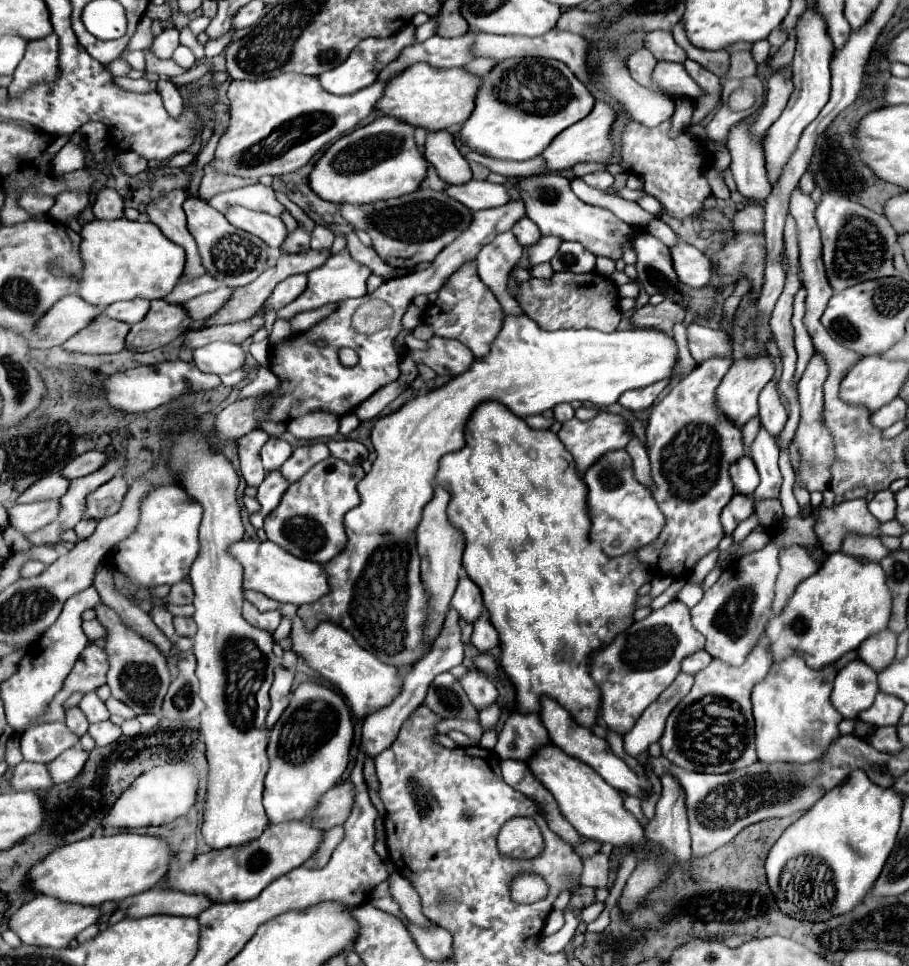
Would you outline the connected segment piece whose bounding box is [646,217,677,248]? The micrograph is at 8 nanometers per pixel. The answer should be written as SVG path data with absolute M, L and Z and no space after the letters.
M654 217L651 223L647 224L646 232L660 239L669 248L675 246L676 234L659 217Z

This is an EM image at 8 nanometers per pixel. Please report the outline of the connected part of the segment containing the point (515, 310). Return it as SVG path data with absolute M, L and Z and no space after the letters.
M509 230L487 244L475 260L479 268L479 278L487 284L487 288L491 288L507 314L523 314L519 302L507 294L507 276L517 266L521 254L523 246L515 242L515 234Z

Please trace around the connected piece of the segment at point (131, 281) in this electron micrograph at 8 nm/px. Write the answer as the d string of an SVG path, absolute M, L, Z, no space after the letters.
M93 220L81 228L79 254L83 268L75 274L79 282L79 296L95 306L109 306L119 300L137 296L155 300L171 292L185 268L185 250L173 244L153 222Z

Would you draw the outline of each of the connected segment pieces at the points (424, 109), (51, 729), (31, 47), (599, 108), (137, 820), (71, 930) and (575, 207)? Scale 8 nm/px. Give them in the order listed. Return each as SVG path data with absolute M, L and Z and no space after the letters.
M415 64L387 84L383 98L375 104L375 110L379 112L379 116L397 118L411 124L413 128L425 128L427 132L445 130L467 120L473 110L473 98L479 84L481 78L471 76L459 68L435 70L427 64Z
M65 722L41 724L27 730L27 734L21 736L21 752L23 752L23 758L29 762L49 764L61 752L65 752L75 744L79 744L79 736L71 734Z
M55 34L31 40L27 44L23 60L15 68L13 82L9 84L9 94L23 92L25 88L43 80L53 80L57 76L57 56L59 56L59 44Z
M597 102L595 110L591 110L591 114L587 114L587 118L583 118L583 122L577 122L575 126L569 126L567 130L563 130L563 134L559 134L559 138L555 138L555 142L551 142L551 146L547 146L547 150L543 150L541 158L545 160L545 168L549 172L559 172L559 170L573 168L579 162L605 164L607 158L611 156L611 150L613 150L611 124L615 120L617 110L619 110L617 104Z
M189 762L157 766L141 774L101 818L101 828L141 828L167 824L179 816L185 816L195 804L197 772Z
M35 896L31 902L23 904L7 922L9 930L13 930L19 938L21 944L25 946L49 946L49 948L67 948L71 944L71 940L75 940L75 936L85 930L87 926L95 924L99 920L99 908L95 906L77 906L77 904L63 904L51 896Z
M537 174L529 178L521 178L519 182L521 198L525 200L527 218L531 218L543 236L559 236L563 240L581 242L595 256L605 256L611 260L619 260L625 248L633 248L633 236L637 234L633 226L619 220L613 212L591 206L575 196L569 186L569 180L559 174Z

